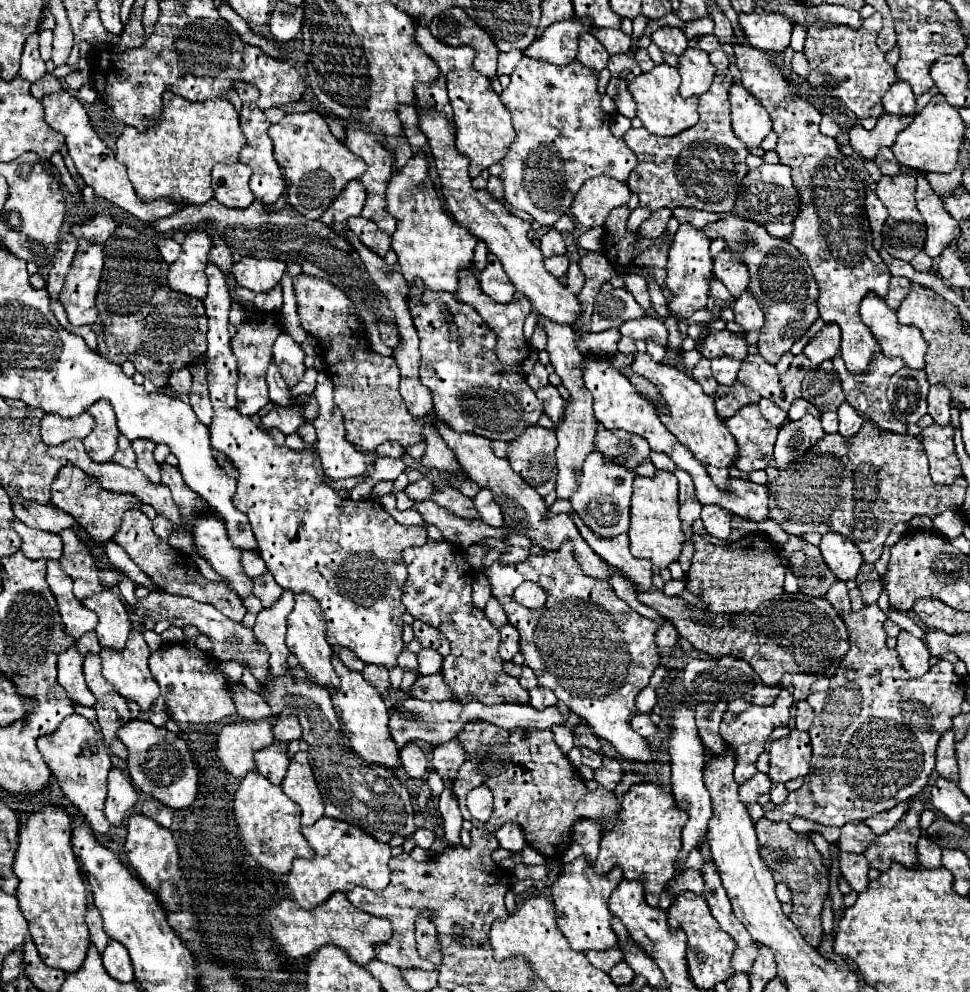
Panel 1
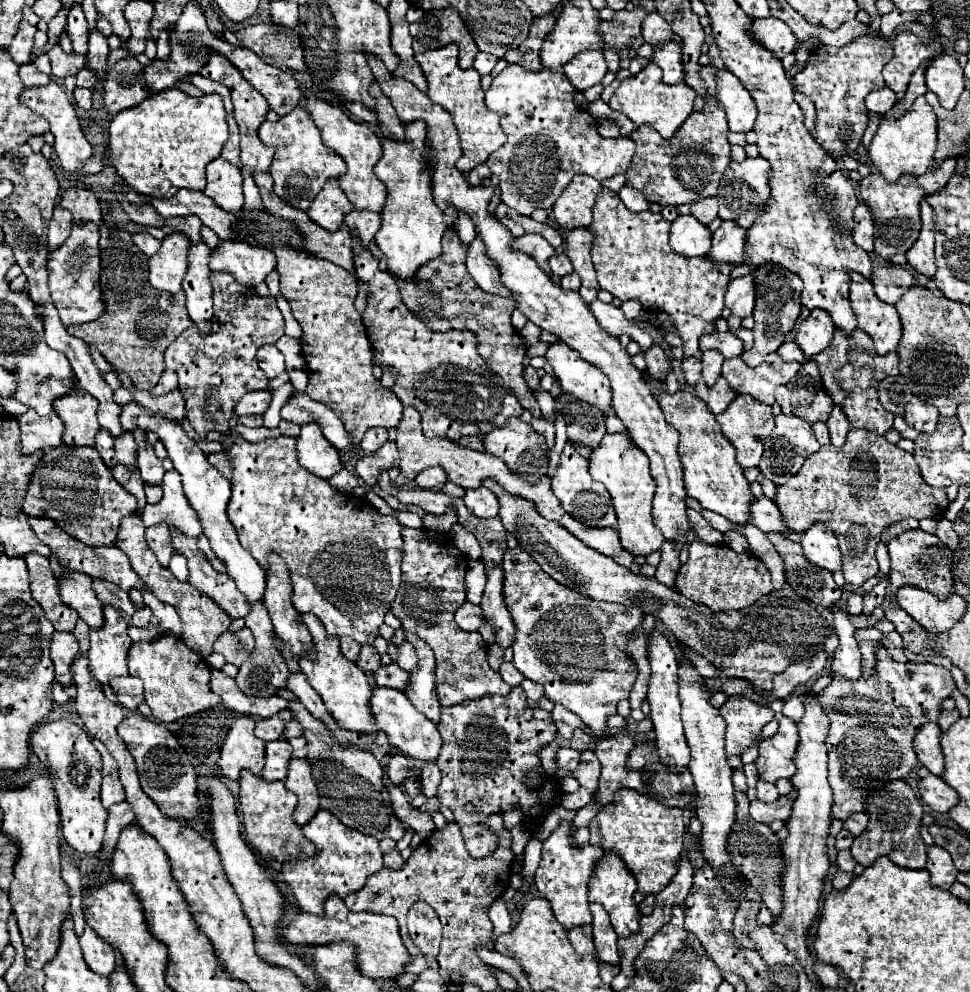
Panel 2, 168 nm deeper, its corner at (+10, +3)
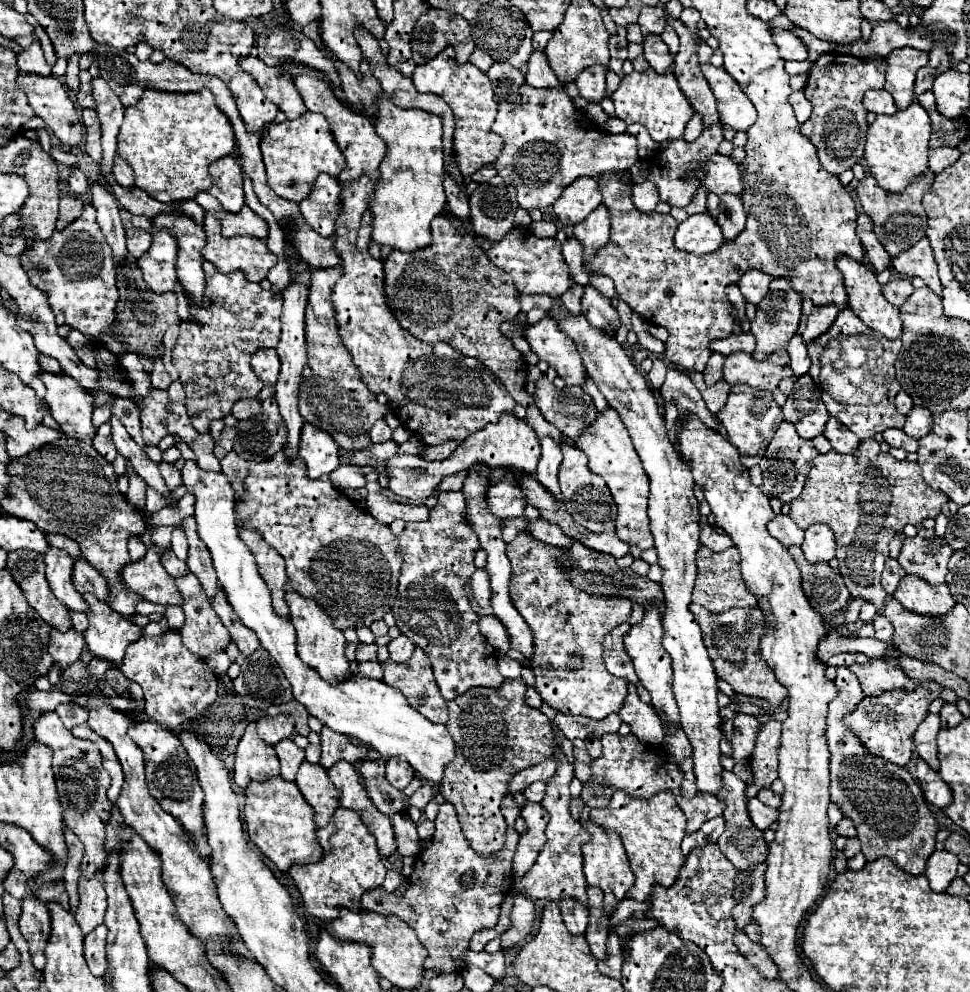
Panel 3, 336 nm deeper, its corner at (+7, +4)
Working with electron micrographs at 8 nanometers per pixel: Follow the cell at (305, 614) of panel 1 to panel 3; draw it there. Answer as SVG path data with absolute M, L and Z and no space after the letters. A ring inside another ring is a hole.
M239 525L239 537L247 543L247 547L255 555L255 561L259 565L259 573L271 589L273 609L275 609L277 617L289 619L289 609L285 603L285 585L287 585L285 561L281 559L281 555L277 551L273 551L273 547L269 547L269 543L265 543L261 539L261 535L257 531L251 531L251 529L245 529Z

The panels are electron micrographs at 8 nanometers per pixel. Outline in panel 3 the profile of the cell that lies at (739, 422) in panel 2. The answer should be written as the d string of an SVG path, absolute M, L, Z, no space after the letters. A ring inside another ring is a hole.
M735 385L731 387L725 407L717 413L717 421L727 431L727 439L739 449L743 467L751 469L765 455L765 447L769 445L779 423L783 421L783 413L769 391L755 391L749 385Z

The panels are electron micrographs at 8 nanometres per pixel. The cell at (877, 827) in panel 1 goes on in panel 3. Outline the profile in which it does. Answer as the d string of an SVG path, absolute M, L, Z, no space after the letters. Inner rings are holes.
M843 817L835 829L839 835L845 835L845 837L857 837L857 829L853 825L853 821L849 817Z

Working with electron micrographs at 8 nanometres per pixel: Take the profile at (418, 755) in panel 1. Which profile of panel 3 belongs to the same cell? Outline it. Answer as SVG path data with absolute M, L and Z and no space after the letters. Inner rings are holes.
M391 757L387 761L385 777L389 779L389 783L393 783L393 787L405 789L411 783L411 779L415 777L415 771L409 767L405 757Z

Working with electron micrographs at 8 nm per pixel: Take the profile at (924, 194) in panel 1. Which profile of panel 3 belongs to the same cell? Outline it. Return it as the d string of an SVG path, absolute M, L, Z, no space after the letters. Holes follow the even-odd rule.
M921 239L919 243L915 243L909 251L897 255L893 259L893 269L901 275L909 275L909 277L921 277L925 279L927 287L941 295L941 283L939 283L939 275L937 275L937 263L933 259L933 251L929 247L929 239Z

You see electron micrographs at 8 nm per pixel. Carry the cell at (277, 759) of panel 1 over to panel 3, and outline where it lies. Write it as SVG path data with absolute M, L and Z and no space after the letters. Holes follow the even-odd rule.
M283 739L275 745L275 753L281 761L281 777L287 781L295 781L295 773L305 759L305 751L299 749L291 739Z

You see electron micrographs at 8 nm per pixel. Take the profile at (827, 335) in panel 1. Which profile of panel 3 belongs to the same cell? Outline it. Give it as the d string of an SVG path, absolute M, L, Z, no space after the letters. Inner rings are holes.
M825 305L825 307L815 307L813 313L807 319L807 329L803 331L803 341L811 343L813 339L817 339L819 335L823 335L835 321L839 309L835 305Z

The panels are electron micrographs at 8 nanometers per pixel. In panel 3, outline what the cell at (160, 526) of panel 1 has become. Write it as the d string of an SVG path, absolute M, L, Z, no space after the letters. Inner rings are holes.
M171 549L161 555L161 563L163 563L165 571L167 571L171 577L179 577L179 575L185 575L185 573L187 573L187 565L185 565L183 561L179 561L179 559L171 553Z

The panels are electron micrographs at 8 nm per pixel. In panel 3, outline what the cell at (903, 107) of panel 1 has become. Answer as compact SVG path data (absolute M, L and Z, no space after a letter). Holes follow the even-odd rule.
M881 89L881 91L867 91L865 97L863 97L863 105L867 111L873 111L873 113L887 113L887 115L893 115L897 111L895 107L895 101L893 97Z

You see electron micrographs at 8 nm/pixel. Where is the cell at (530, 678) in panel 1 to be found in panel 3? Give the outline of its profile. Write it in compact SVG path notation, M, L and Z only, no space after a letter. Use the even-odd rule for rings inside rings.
M507 655L499 657L499 673L505 679L521 679L521 671L523 671L523 665L519 661L513 661Z

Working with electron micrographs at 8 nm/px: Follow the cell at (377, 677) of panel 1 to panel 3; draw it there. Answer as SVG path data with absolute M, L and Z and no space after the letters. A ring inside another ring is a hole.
M359 643L357 647L357 663L363 663L363 661L377 661L377 645L365 645L365 643Z

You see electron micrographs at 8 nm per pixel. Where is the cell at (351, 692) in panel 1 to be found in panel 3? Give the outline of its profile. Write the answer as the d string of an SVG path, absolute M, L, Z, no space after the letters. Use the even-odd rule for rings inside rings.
M287 583L287 605L291 611L291 621L293 627L297 631L297 653L299 659L305 661L309 667L313 667L321 679L325 679L329 685L337 685L343 683L345 679L349 679L351 675L351 667L349 667L349 659L345 657L345 637L343 631L335 629L329 615L323 613L321 607L317 607L317 603L313 603L311 599L299 597Z

